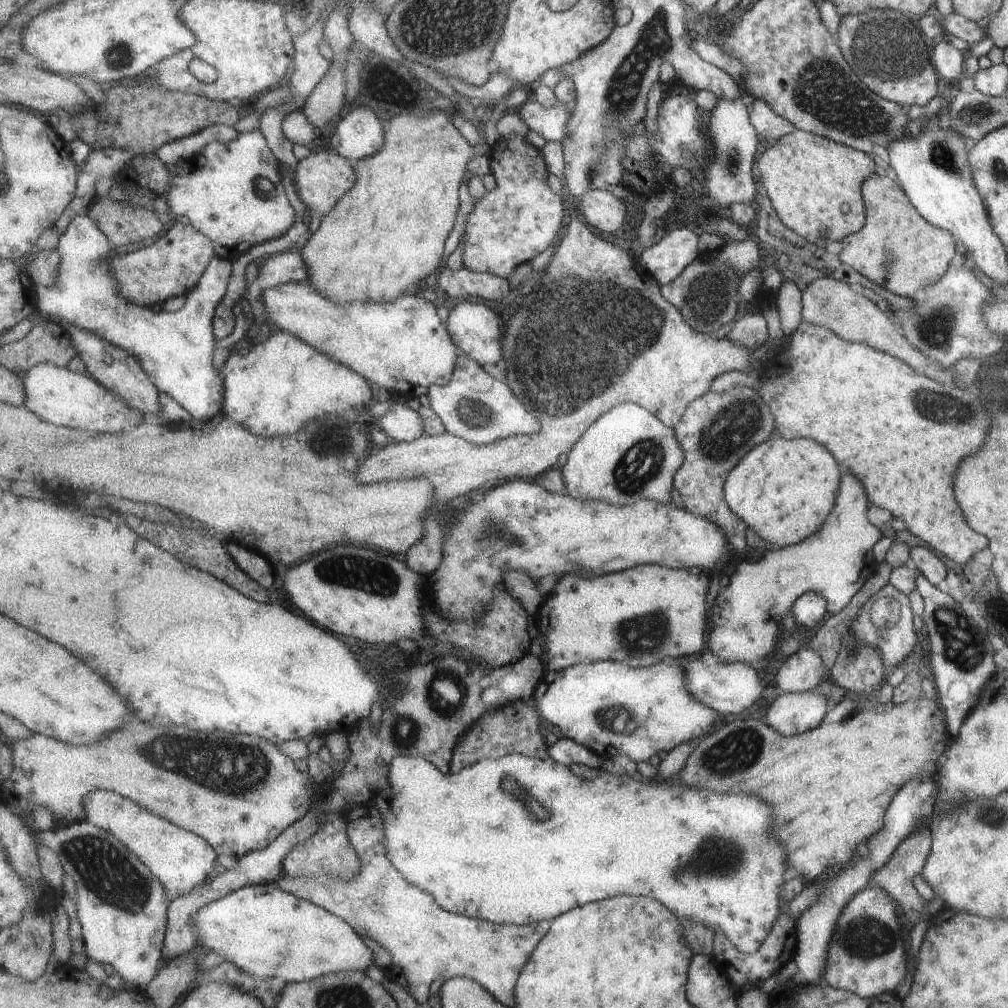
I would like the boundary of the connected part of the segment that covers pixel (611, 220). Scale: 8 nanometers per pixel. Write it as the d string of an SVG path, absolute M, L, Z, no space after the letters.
M605 188L585 193L580 198L577 208L593 228L609 234L615 234L627 218L626 200L613 196Z

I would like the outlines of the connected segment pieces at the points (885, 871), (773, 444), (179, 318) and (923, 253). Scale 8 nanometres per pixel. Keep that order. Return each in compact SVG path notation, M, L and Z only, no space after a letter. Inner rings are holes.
M921 825L899 842L889 860L881 868L875 869L870 874L870 884L883 889L897 904L897 910L901 910L909 922L917 922L919 918L931 918L940 907L937 901L925 903L911 885L911 878L920 874L929 852L930 829L926 825Z
M771 436L767 442L755 446L747 458L742 458L731 469L731 478L727 479L727 506L739 514L746 526L765 540L766 547L785 548L796 545L804 538L819 530L828 512L833 508L838 484L840 483L841 467L831 458L831 454L813 440L805 438L783 438Z
M89 214L72 216L57 249L62 264L56 285L35 285L39 310L93 331L134 355L155 386L175 398L195 420L210 421L221 414L226 386L223 376L213 368L214 316L227 294L232 262L215 255L202 280L186 296L187 302L181 310L153 312L150 307L136 305L120 293L119 281L108 263L113 258L109 254L114 246Z
M873 174L862 182L860 193L864 204L863 228L841 239L841 251L837 255L838 259L891 294L908 299L915 298L913 296L915 292L935 284L946 273L949 264L958 259L953 250L952 236L925 222L911 206L898 184L895 184L890 178Z

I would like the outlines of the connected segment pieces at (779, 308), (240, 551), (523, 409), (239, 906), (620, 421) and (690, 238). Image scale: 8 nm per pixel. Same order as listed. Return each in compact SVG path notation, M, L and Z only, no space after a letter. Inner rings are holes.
M783 280L773 299L780 328L784 336L789 336L802 321L801 291L791 280Z
M225 542L226 551L231 555L231 558L235 559L240 567L252 579L255 579L261 586L265 588L271 588L273 582L275 582L275 574L273 574L273 568L271 564L265 560L264 556L245 548L245 546L239 546L239 544L227 544Z
M459 352L451 382L445 386L431 385L428 396L430 406L442 418L448 432L477 446L492 445L512 436L535 435L543 426L538 414L532 413L507 383L485 372L476 360L463 352Z
M277 883L236 890L204 906L202 911L194 916L194 920L199 940L205 948L223 954L225 961L235 966L239 964L241 970L257 978L269 976L283 978L285 982L305 982L343 971L365 972L375 962L371 948L367 948L363 938L343 918L307 899L299 898L290 891L284 891Z
M634 402L619 403L604 414L569 452L562 473L574 499L600 500L625 507L649 499L671 502L675 475L684 463L676 432Z
M691 227L676 228L666 233L663 237L657 237L647 246L639 256L642 265L659 281L661 286L675 282L683 271L697 259L701 258L699 250L699 233Z

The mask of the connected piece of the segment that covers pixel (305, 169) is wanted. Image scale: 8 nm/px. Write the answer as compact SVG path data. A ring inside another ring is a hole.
M326 150L313 153L311 156L298 161L294 174L294 184L297 198L308 206L310 214L318 217L329 214L358 181L354 168L349 164L349 159L333 151Z

